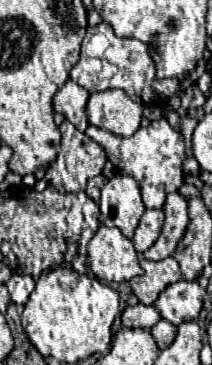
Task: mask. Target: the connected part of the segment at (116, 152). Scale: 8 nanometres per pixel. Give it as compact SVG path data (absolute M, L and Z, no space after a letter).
M162 117L160 121L152 121L148 127L140 127L132 137L118 137L112 135L104 129L98 129L90 125L84 131L88 137L92 137L108 155L112 165L124 173L130 175L138 181L142 189L142 199L148 209L156 209L164 205L164 199L168 193L178 191L180 185L184 183L184 171L182 171L182 161L184 161L184 139L178 131L174 131L168 121Z

